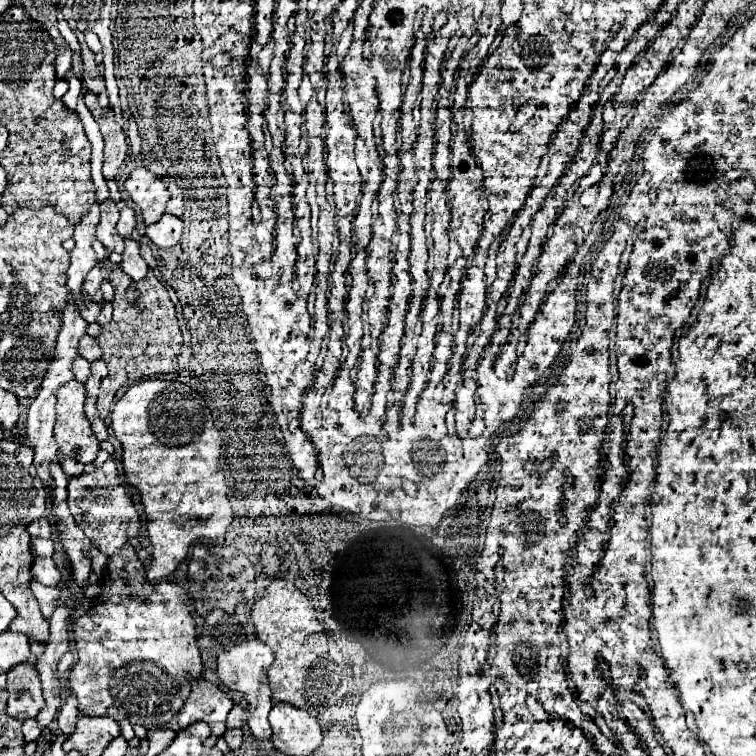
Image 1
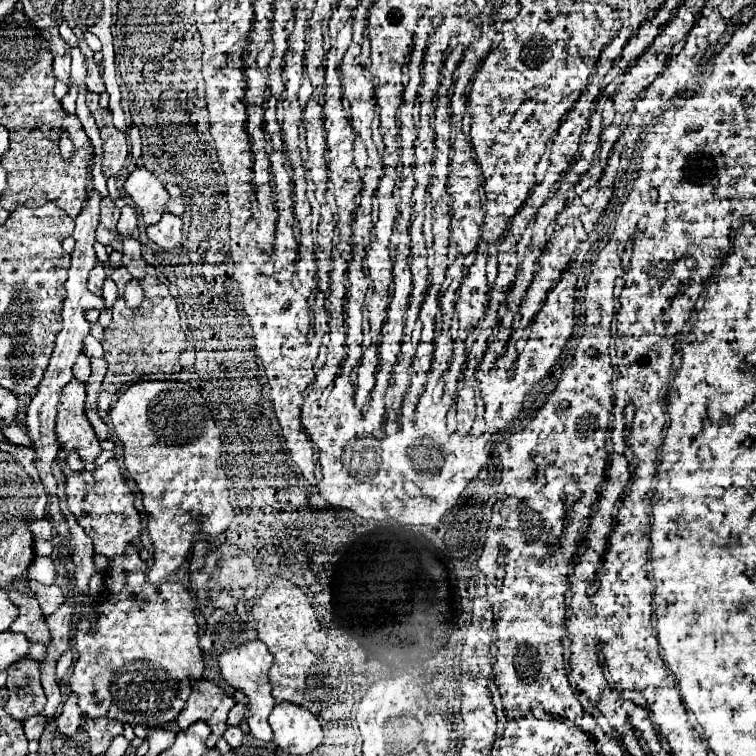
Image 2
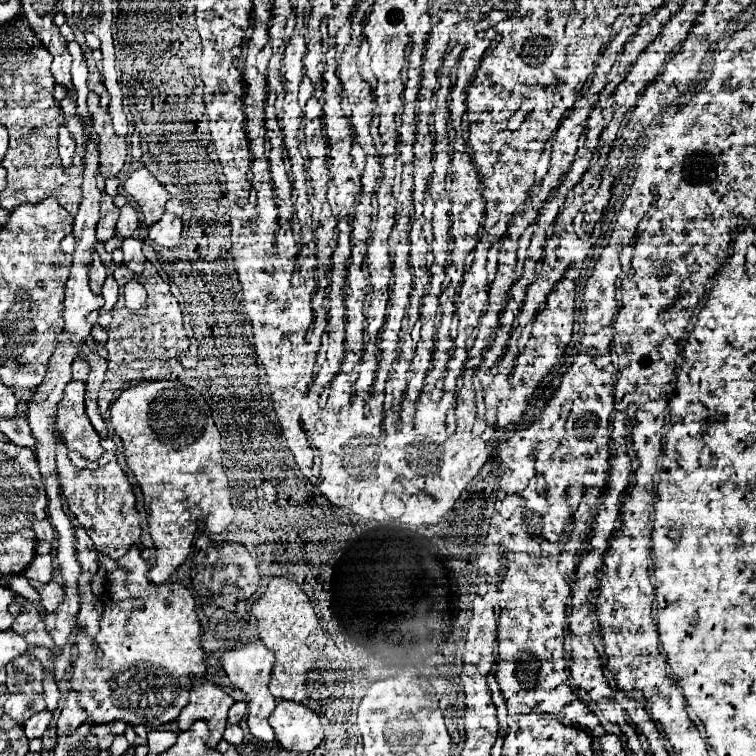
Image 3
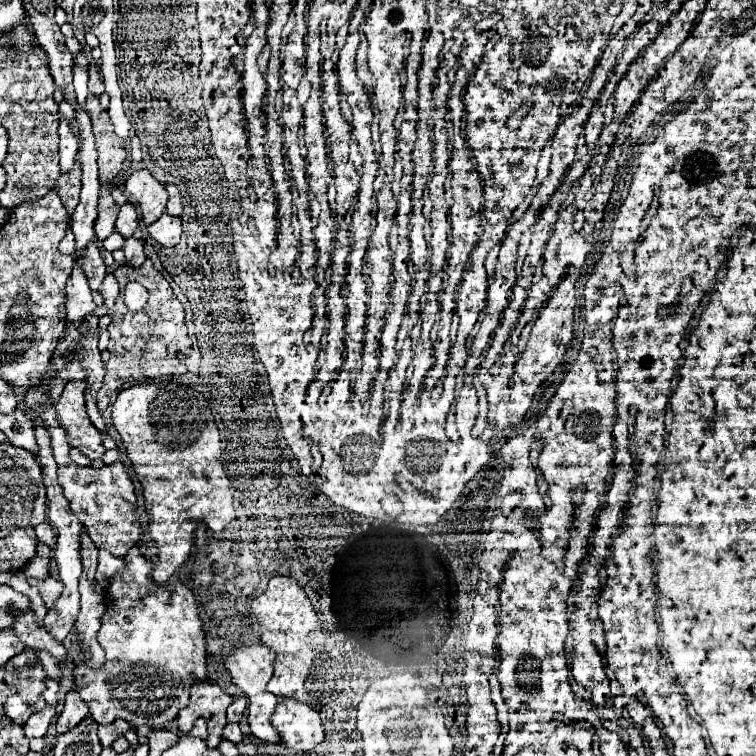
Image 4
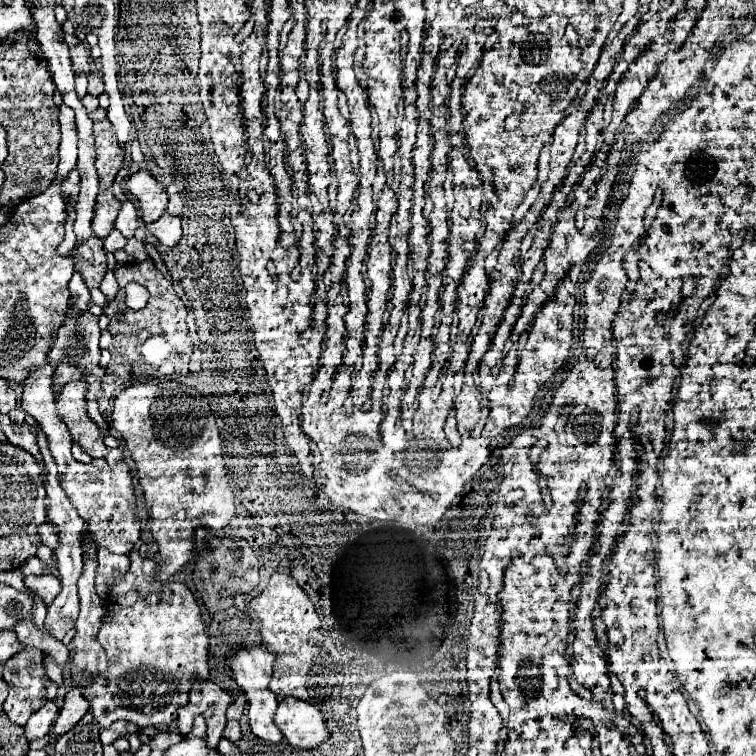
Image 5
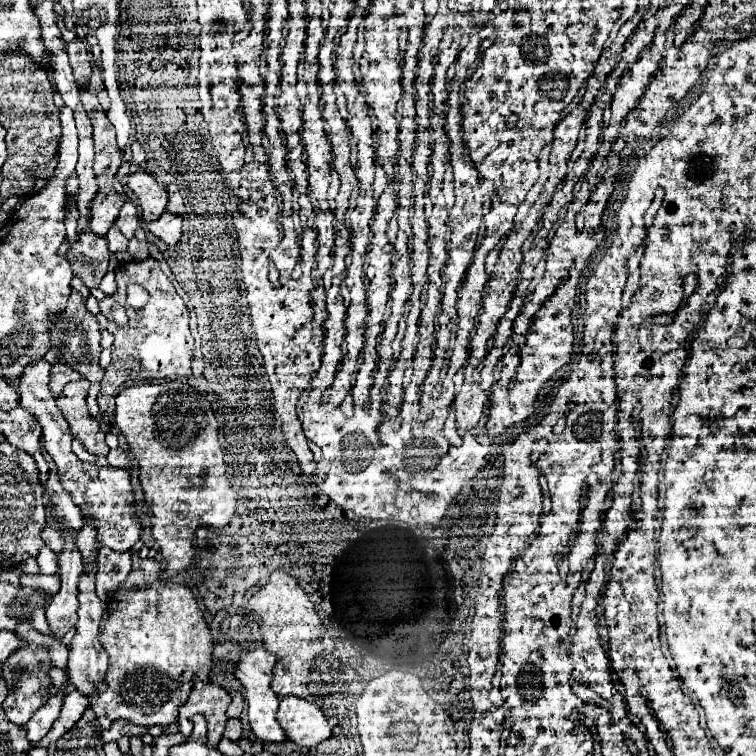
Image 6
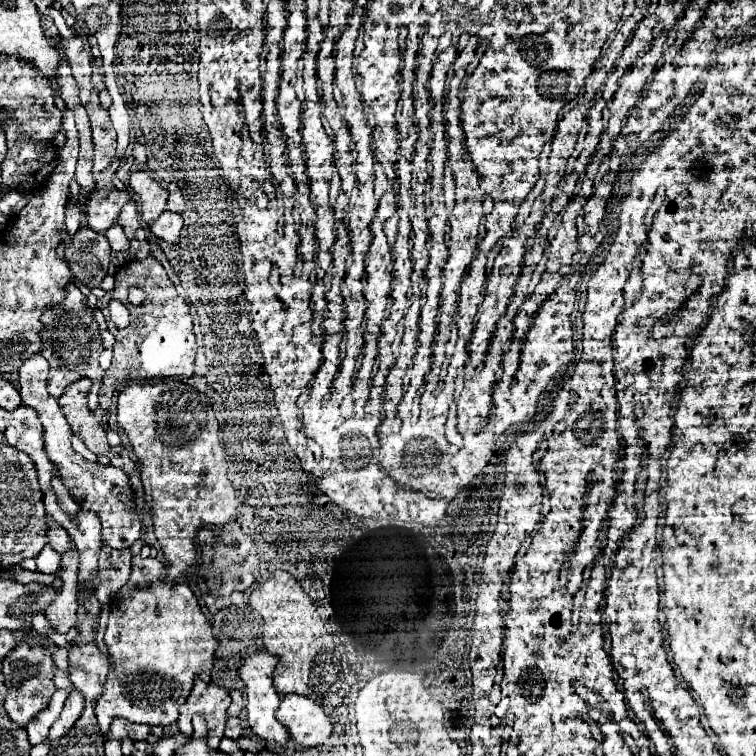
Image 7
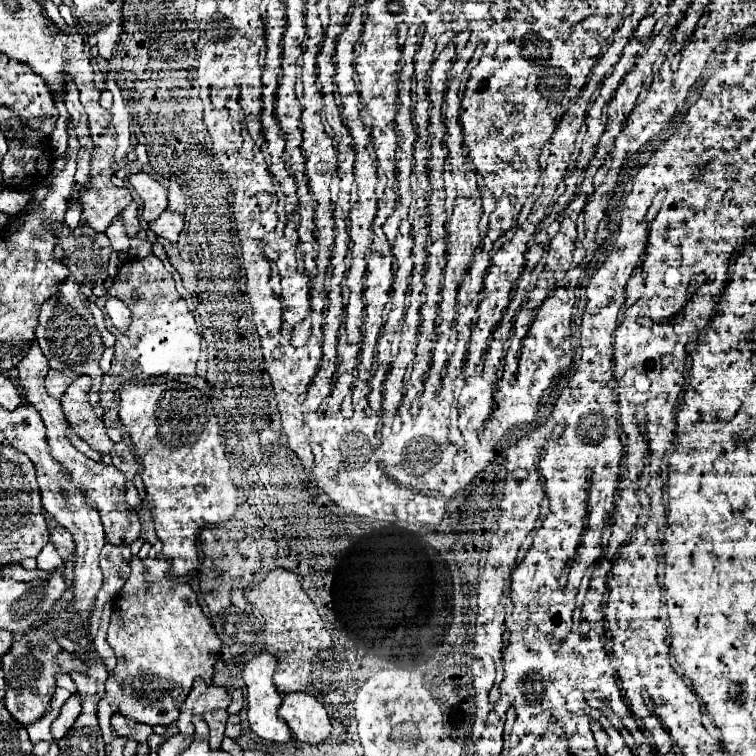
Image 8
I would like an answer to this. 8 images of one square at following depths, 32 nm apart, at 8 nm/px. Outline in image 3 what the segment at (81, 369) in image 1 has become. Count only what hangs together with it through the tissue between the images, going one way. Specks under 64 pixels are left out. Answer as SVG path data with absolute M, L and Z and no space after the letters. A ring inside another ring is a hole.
M78 358L78 360L72 362L72 378L74 380L82 380L82 382L88 380L88 366L84 364L82 358Z

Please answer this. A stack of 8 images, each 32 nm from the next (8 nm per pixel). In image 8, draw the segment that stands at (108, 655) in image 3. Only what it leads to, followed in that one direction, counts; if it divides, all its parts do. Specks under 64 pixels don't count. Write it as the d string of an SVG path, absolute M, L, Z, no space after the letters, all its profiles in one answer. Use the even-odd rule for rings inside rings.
M132 556L130 568L132 572L130 578L126 580L126 586L114 598L114 612L108 628L108 642L114 648L118 664L112 676L106 680L106 696L98 704L98 722L106 744L114 742L117 738L116 732L110 728L110 718L116 712L122 712L128 718L136 722L146 722L150 726L172 724L178 718L178 708L188 696L194 678L212 682L214 662L218 660L218 652L224 646L214 626L204 616L196 600L196 592L188 584L174 582L168 578L172 568L168 560L158 560L158 558L142 560L140 556Z

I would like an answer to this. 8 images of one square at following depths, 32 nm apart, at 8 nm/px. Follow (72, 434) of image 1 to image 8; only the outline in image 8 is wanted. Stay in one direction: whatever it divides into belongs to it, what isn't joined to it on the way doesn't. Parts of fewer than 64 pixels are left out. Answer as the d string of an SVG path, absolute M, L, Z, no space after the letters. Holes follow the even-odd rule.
M78 376L64 392L60 404L62 404L64 416L70 422L70 426L74 428L74 432L100 454L108 454L112 450L114 442L108 438L102 418L94 412L90 400L88 400L90 386L92 386L90 376Z

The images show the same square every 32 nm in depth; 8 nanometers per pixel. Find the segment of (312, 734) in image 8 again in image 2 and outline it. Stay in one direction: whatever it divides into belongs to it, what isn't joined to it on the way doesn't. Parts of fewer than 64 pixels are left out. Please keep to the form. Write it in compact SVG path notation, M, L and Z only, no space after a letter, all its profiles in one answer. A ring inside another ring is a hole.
M278 702L270 714L274 744L288 754L310 754L322 742L318 718L292 702Z

